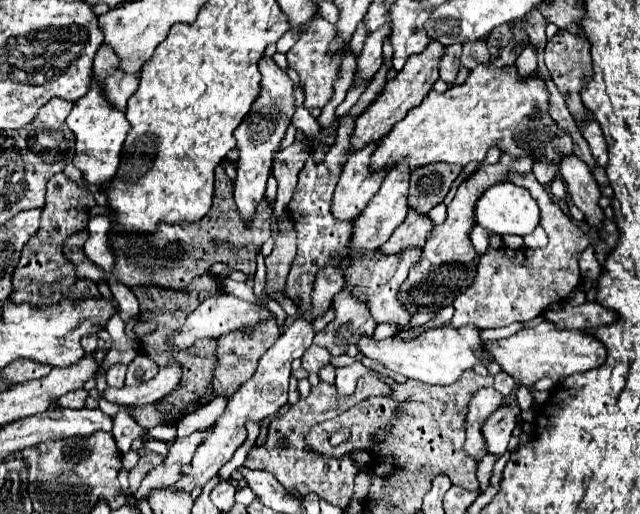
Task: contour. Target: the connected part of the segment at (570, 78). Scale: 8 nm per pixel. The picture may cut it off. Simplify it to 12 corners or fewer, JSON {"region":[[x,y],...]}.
{"region":[[557,31],[545,65],[579,129],[589,109],[579,97],[593,75],[583,35]]}

